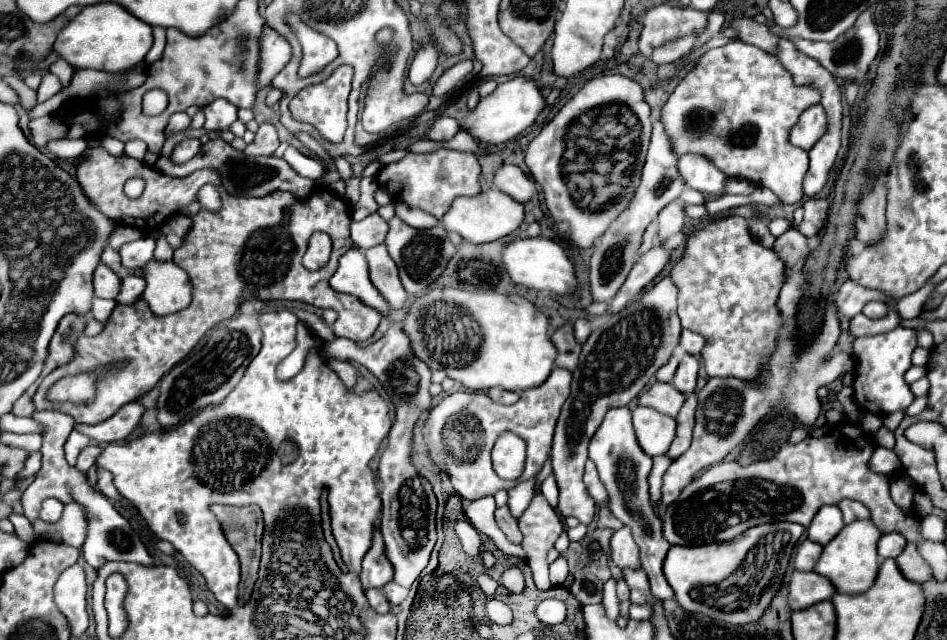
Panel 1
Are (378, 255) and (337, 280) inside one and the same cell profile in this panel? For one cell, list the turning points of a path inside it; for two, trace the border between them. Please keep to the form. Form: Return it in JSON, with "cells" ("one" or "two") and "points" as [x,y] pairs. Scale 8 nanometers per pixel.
{"cells":"two","points":[[364,250],[365,257],[368,259],[369,279],[373,287],[381,294],[381,297],[385,298],[391,312]]}

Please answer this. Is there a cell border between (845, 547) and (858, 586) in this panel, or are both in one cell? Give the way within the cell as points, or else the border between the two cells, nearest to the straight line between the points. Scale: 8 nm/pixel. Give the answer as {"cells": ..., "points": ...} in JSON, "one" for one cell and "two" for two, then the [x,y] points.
{"cells":"one","points":[[853,568]]}

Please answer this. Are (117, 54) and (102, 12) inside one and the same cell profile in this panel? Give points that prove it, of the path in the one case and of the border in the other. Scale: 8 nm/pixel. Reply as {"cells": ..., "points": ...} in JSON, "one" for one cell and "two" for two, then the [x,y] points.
{"cells":"one","points":[[114,43]]}

